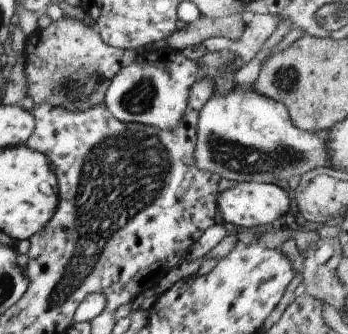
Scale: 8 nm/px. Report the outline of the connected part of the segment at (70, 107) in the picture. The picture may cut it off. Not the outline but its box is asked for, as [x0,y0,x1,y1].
[21,17,139,112]

